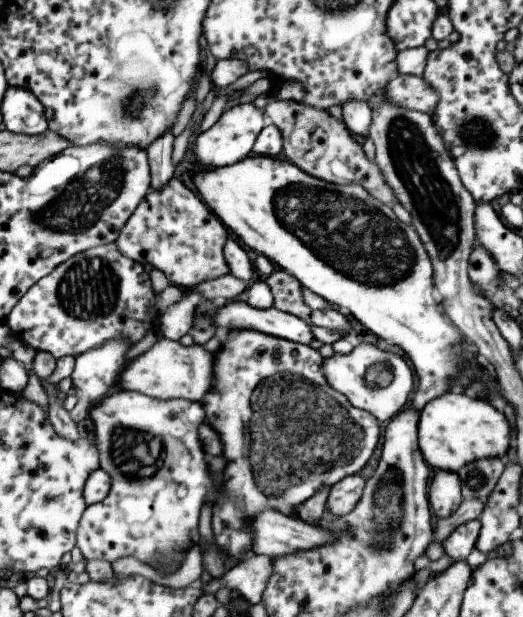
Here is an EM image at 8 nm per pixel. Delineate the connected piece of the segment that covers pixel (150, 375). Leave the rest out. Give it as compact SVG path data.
M164 337L157 340L146 352L129 360L119 375L122 390L140 392L154 399L189 399L204 403L204 395L210 391L213 380L214 354L206 351L202 344L181 346L178 341Z

